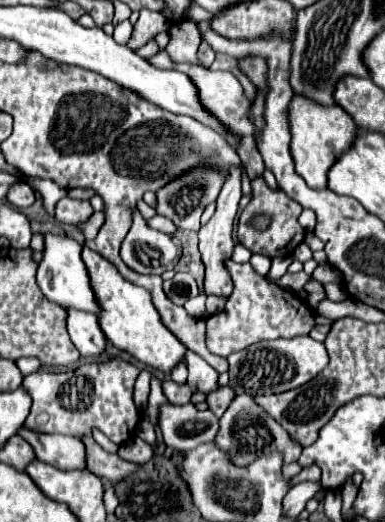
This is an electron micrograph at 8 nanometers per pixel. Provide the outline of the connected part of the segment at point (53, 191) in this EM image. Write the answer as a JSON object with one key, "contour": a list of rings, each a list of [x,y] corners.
{"contour":[[[19,175],[19,177],[21,177],[25,183],[29,183],[35,191],[41,193],[45,211],[47,211],[49,215],[53,215],[53,207],[55,207],[55,203],[67,195],[65,189],[61,189],[57,183],[53,183],[53,181],[49,181],[49,179],[45,181],[45,179],[39,179],[39,177],[27,177],[27,175]]]}

